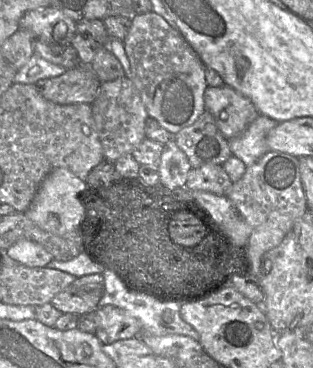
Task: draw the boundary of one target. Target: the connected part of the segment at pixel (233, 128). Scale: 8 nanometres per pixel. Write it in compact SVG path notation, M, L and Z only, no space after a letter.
M226 84L208 86L204 92L204 106L226 139L242 134L259 116L250 99Z

